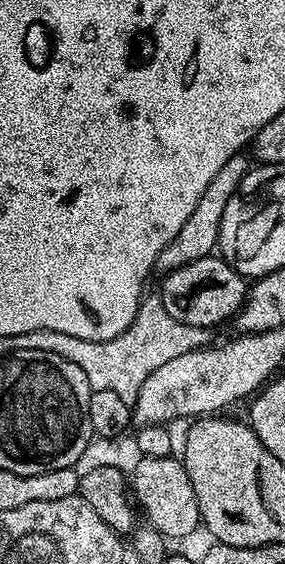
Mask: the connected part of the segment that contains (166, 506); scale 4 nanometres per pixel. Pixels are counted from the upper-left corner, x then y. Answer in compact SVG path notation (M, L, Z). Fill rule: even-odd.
M174 455L165 458L139 456L136 461L135 469L129 472L129 488L134 503L141 509L142 515L143 512L147 515L146 523L171 542L193 535L195 527L198 529L201 524L199 507L193 494L193 482L189 482L189 474L185 474L182 459Z

